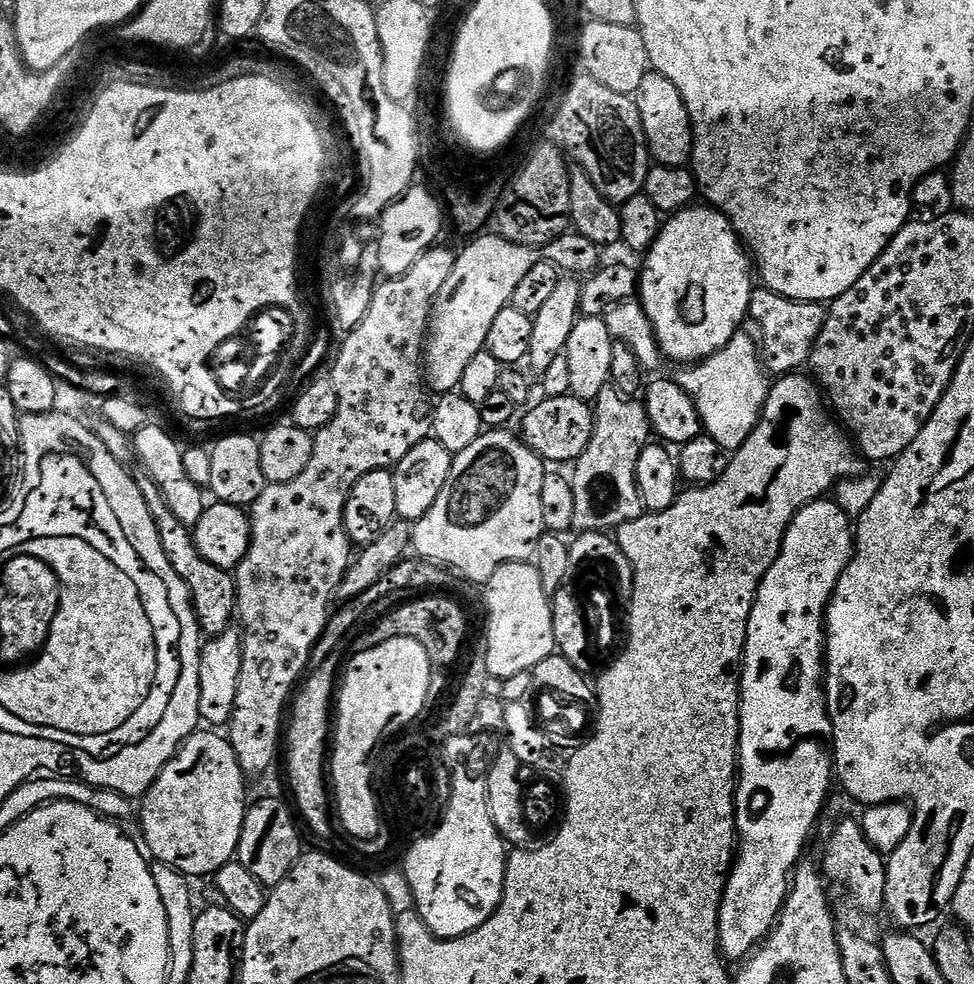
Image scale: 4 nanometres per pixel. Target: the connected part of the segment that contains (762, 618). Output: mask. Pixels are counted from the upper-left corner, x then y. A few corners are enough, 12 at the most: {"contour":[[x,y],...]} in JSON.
{"contour":[[790,522],[740,669],[720,955],[767,939],[834,788],[826,617],[854,524]]}

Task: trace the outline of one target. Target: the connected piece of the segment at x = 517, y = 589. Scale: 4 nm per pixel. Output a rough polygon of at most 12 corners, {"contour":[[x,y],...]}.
{"contour":[[535,563],[488,579],[489,677],[531,672],[556,652]]}

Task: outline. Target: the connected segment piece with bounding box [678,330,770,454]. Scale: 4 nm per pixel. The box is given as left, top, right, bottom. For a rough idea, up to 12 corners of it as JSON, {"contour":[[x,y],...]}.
{"contour":[[744,330],[678,383],[729,454],[756,429],[770,387]]}

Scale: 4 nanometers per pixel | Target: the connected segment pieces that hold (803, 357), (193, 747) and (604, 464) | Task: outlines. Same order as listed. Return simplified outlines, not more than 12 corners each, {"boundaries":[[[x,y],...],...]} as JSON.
{"boundaries":[[[760,286],[748,314],[773,377],[803,369],[825,305]],[[193,732],[139,801],[154,858],[188,878],[233,863],[244,771]],[[613,386],[570,472],[572,527],[611,533],[645,515],[636,467],[653,436]]]}

